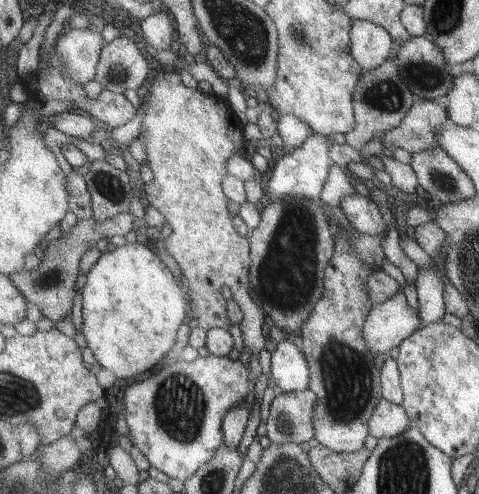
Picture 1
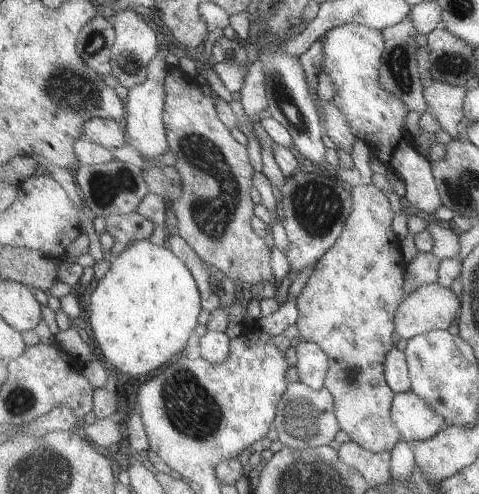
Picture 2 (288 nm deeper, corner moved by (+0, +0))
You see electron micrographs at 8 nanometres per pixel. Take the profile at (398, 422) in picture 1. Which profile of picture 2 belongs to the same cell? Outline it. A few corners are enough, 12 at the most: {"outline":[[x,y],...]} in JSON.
{"outline":[[413,390],[395,396],[393,420],[407,442],[431,440],[445,416]]}

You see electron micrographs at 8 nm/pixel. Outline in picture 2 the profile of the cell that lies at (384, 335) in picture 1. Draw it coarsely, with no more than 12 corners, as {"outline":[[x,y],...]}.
{"outline":[[441,284],[417,288],[401,304],[405,340],[447,330],[463,300]]}

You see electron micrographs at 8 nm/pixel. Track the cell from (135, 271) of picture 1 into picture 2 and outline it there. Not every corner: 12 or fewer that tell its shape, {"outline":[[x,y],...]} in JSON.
{"outline":[[141,240],[99,270],[87,324],[117,376],[187,348],[191,268]]}

